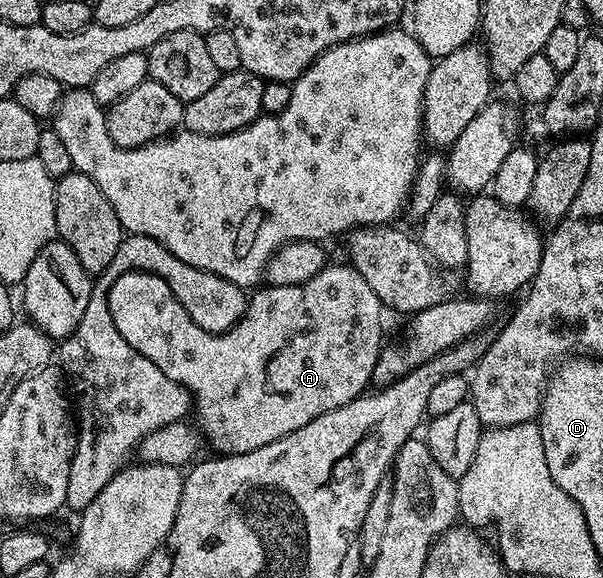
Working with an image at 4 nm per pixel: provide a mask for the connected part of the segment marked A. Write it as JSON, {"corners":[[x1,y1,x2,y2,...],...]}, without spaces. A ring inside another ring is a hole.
{"corners":[[337,263,334,267,333,264,326,265,322,271,315,273,315,277,311,277,311,281,303,281,303,285,279,285,278,287,265,285,254,290,248,296,245,304,244,317,230,331,224,331,218,335,207,329,199,329,199,325,195,325,195,321,191,321,187,309,183,309,183,305,179,305,175,293,171,293,171,285,167,285,167,281,163,281,163,277,152,275,149,271,125,271,123,277,119,277,115,294,111,299,113,320,119,333,127,341,127,345,131,345,131,349,135,349,143,357,147,357,147,361,159,365,159,369,163,369,163,373,168,379,189,390,191,407,195,415,197,411,196,426,207,440,208,446,210,443,214,447,214,452,223,455,247,453,251,449,271,445,271,441,279,441,279,437,287,437,287,433,307,425,307,421,311,421,323,413,331,413,331,409,339,409,339,405,347,405,351,401,355,401,361,395,366,394,367,388,372,384,375,361,380,357,383,346,383,340,381,340,383,308,379,297,375,297,371,285,367,285,367,281,363,281,363,277,359,277,359,273,352,265,342,263]]}

